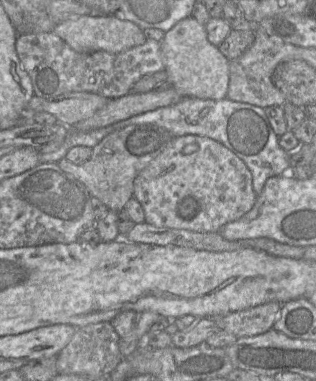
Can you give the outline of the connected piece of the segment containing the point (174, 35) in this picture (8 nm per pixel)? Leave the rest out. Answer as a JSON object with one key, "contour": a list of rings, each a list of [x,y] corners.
{"contour":[[[189,16],[165,32],[161,51],[170,85],[182,98],[220,100],[227,97],[230,61],[209,42],[206,27]]]}

